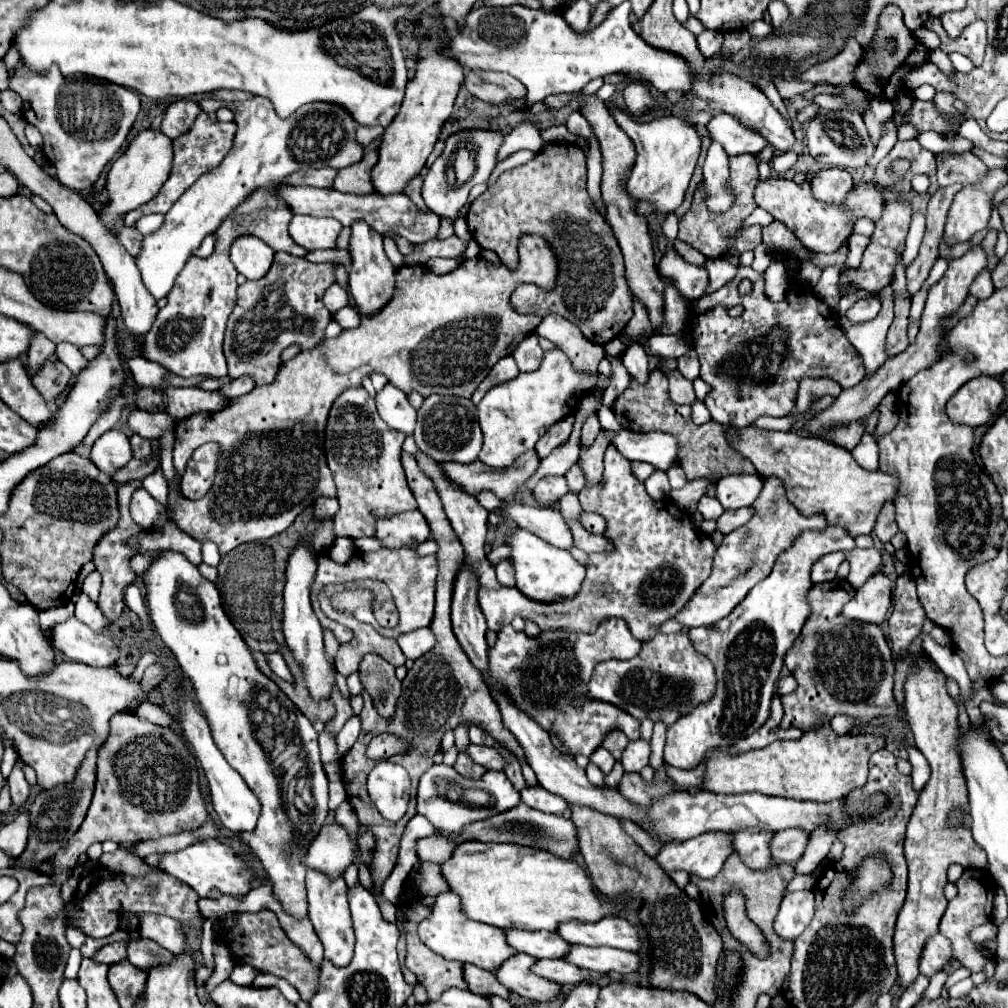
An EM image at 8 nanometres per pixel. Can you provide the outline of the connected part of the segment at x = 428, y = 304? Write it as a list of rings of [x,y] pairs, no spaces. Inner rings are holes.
[[[522,236],[522,238],[520,238],[520,246],[518,246],[518,256],[520,256],[520,262],[518,262],[518,268],[516,268],[516,270],[508,270],[508,268],[502,266],[502,264],[500,264],[500,266],[494,266],[494,264],[490,264],[490,262],[486,262],[486,260],[482,260],[482,258],[464,260],[456,270],[452,270],[452,272],[448,272],[448,274],[440,274],[440,276],[434,274],[434,272],[428,272],[428,270],[424,272],[424,266],[400,266],[400,268],[396,270],[396,288],[394,288],[392,300],[390,300],[384,308],[380,308],[380,312],[376,312],[374,316],[362,316],[362,322],[360,322],[358,328],[346,328],[346,330],[342,330],[340,336],[336,336],[336,338],[326,338],[320,346],[316,346],[316,348],[312,348],[312,350],[302,350],[296,358],[292,358],[292,360],[288,360],[286,364],[280,366],[280,370],[278,370],[274,382],[270,382],[268,386],[254,388],[252,392],[248,392],[248,394],[244,394],[244,396],[240,396],[240,398],[228,402],[228,406],[226,406],[224,410],[218,410],[218,412],[212,412],[212,414],[200,412],[200,414],[192,414],[192,416],[186,416],[186,418],[182,418],[182,420],[176,420],[174,427],[174,468],[176,468],[176,474],[182,476],[182,474],[184,474],[184,468],[186,468],[186,462],[190,460],[192,452],[194,452],[200,444],[210,442],[210,440],[224,444],[224,472],[218,472],[218,474],[216,474],[214,486],[210,488],[208,496],[204,496],[204,498],[200,498],[200,500],[188,500],[188,498],[182,496],[180,488],[170,486],[168,508],[170,508],[170,512],[172,512],[174,524],[176,524],[182,532],[186,532],[188,536],[192,536],[192,538],[198,540],[198,542],[212,540],[212,542],[220,548],[220,554],[226,556],[232,548],[236,548],[236,546],[240,546],[240,544],[244,544],[244,542],[262,540],[262,538],[276,536],[276,534],[284,532],[284,530],[294,522],[294,518],[296,518],[302,510],[306,510],[308,506],[312,506],[312,502],[316,500],[316,486],[318,486],[318,496],[336,496],[336,486],[334,486],[334,482],[332,482],[332,472],[330,472],[328,466],[326,466],[326,454],[324,454],[324,430],[326,430],[326,420],[328,420],[332,402],[334,402],[344,390],[348,390],[348,388],[352,388],[352,386],[362,386],[362,380],[364,380],[366,376],[370,376],[372,372],[384,374],[392,386],[400,388],[400,390],[406,392],[406,394],[410,394],[412,390],[416,390],[416,392],[420,392],[424,398],[428,398],[430,394],[454,394],[454,396],[470,398],[472,392],[476,390],[476,386],[486,378],[488,370],[490,370],[500,358],[510,356],[512,350],[514,350],[514,346],[516,346],[520,340],[524,340],[524,338],[540,324],[540,318],[538,318],[538,316],[522,316],[522,314],[518,314],[518,312],[514,312],[514,310],[510,308],[508,298],[510,298],[512,290],[514,290],[518,284],[522,284],[522,282],[532,282],[532,284],[538,284],[540,288],[548,288],[548,290],[554,286],[554,280],[556,280],[556,258],[554,258],[552,248],[548,246],[548,242],[546,242],[544,238],[540,238],[540,236]],[[236,450],[240,450],[240,484],[232,484],[232,482],[228,480],[228,476],[230,476],[230,472],[232,472],[232,464],[234,464],[234,462],[232,462],[232,456],[236,454]],[[222,486],[224,486],[224,498],[216,498],[216,496],[220,494],[220,488],[222,488]]]

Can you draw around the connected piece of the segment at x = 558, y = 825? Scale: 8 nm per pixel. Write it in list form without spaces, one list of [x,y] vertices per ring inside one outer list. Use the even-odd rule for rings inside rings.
[[[520,802],[512,810],[504,810],[504,814],[494,814],[492,818],[484,818],[480,822],[472,822],[472,826],[464,826],[460,834],[444,834],[442,830],[436,830],[438,836],[446,836],[448,840],[462,844],[468,840],[478,840],[478,842],[510,842],[510,844],[520,844],[528,848],[538,848],[556,854],[558,858],[572,860],[578,850],[578,830],[572,820],[558,816],[558,814],[544,814],[540,810],[534,810]]]

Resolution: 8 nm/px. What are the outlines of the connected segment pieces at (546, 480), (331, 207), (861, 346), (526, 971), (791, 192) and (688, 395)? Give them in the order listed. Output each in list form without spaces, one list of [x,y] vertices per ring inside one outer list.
[[[544,476],[538,480],[534,492],[540,502],[552,504],[552,502],[558,502],[568,492],[568,484],[564,476]]]
[[[280,186],[276,196],[288,204],[294,214],[312,214],[312,216],[330,216],[338,220],[342,226],[350,226],[354,220],[364,220],[382,236],[390,238],[406,238],[410,244],[422,244],[436,236],[440,218],[430,212],[422,212],[416,204],[410,202],[406,194],[392,194],[392,196],[356,196],[356,194],[342,194],[332,188],[312,188],[312,186]]]
[[[884,286],[884,290],[880,290],[880,314],[870,320],[870,322],[862,322],[855,324],[848,320],[840,320],[840,328],[844,330],[844,334],[850,338],[852,346],[860,352],[864,366],[866,366],[866,374],[874,372],[878,366],[882,366],[886,362],[886,354],[884,354],[884,340],[886,340],[886,332],[892,324],[894,318],[894,294],[892,294],[892,286]]]
[[[516,952],[512,958],[508,958],[508,962],[500,964],[500,970],[494,970],[494,976],[510,992],[520,994],[528,1000],[554,1000],[560,992],[560,984],[536,976],[532,972],[534,962],[536,958]]]
[[[776,176],[758,180],[756,190],[754,190],[754,200],[760,208],[770,212],[776,220],[784,222],[790,230],[794,230],[798,240],[810,252],[826,252],[826,254],[838,250],[838,246],[844,242],[844,238],[848,238],[852,234],[852,226],[860,216],[866,216],[866,218],[878,222],[882,208],[884,208],[882,192],[874,184],[858,184],[850,190],[844,206],[830,206],[830,204],[824,204],[824,202],[818,202],[812,198],[808,182],[796,184],[793,180],[776,178]]]
[[[670,370],[666,372],[668,380],[670,380],[670,398],[676,404],[690,404],[696,396],[694,396],[694,386],[690,380],[686,380],[678,370]]]

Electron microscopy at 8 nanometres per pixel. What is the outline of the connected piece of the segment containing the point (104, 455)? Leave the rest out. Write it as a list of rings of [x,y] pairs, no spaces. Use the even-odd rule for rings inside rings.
[[[108,430],[104,432],[92,446],[90,460],[106,474],[112,474],[114,470],[126,466],[126,462],[132,458],[128,436],[120,430]]]

